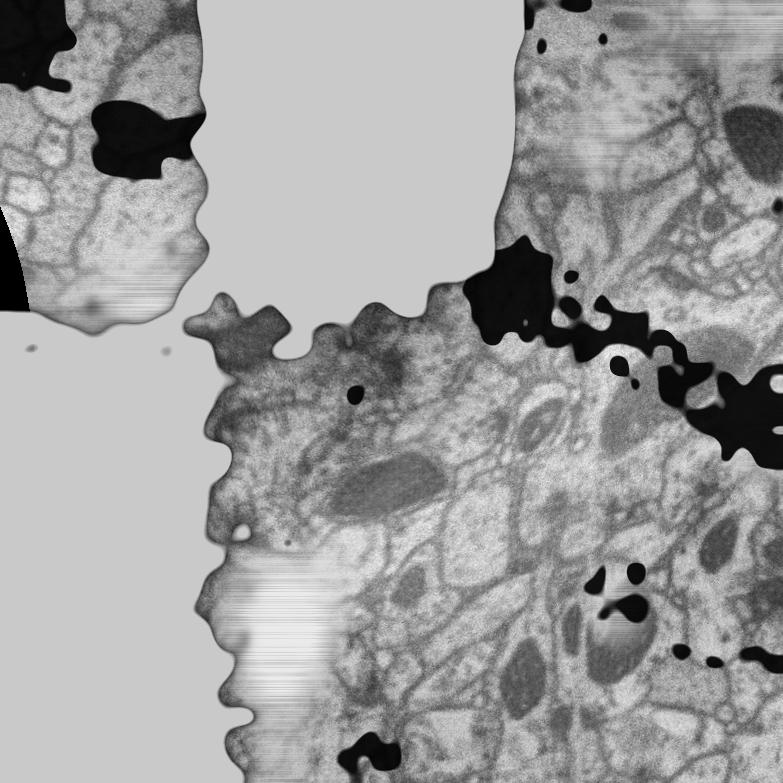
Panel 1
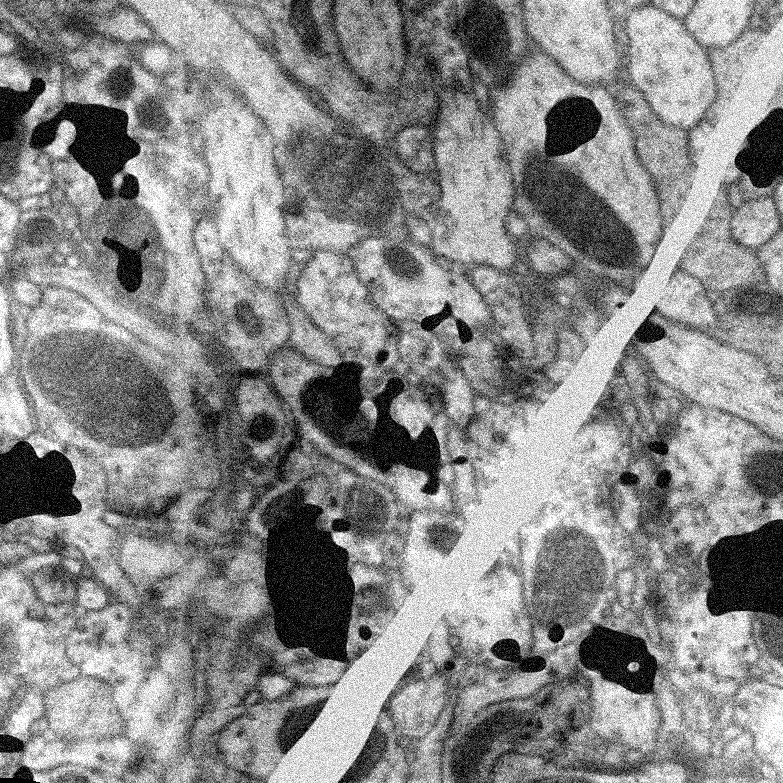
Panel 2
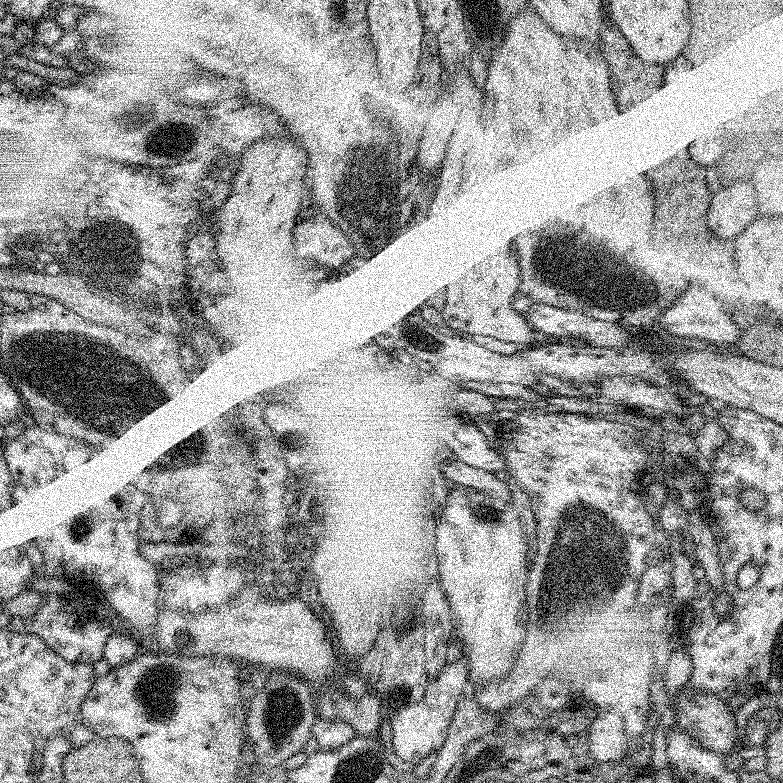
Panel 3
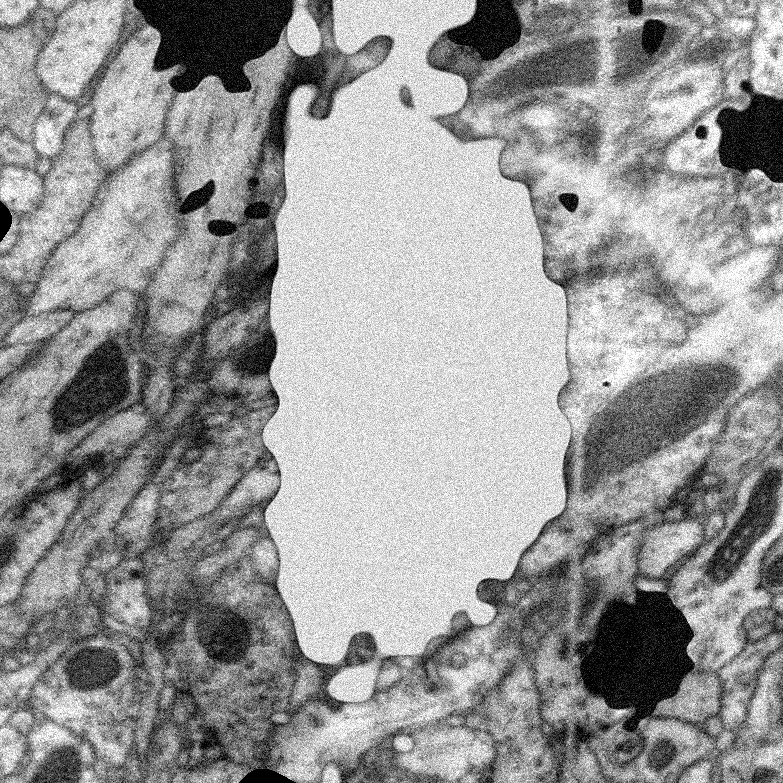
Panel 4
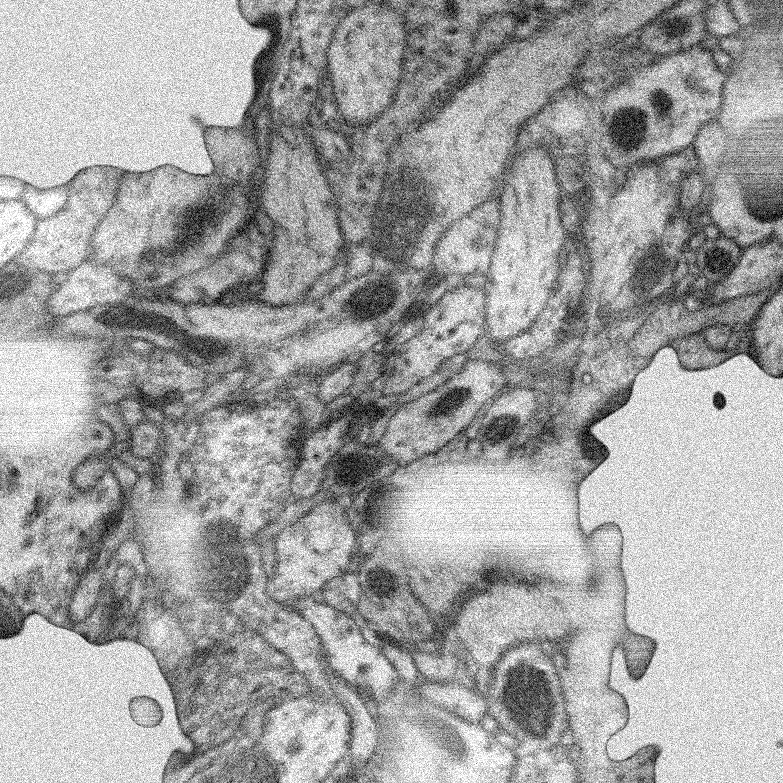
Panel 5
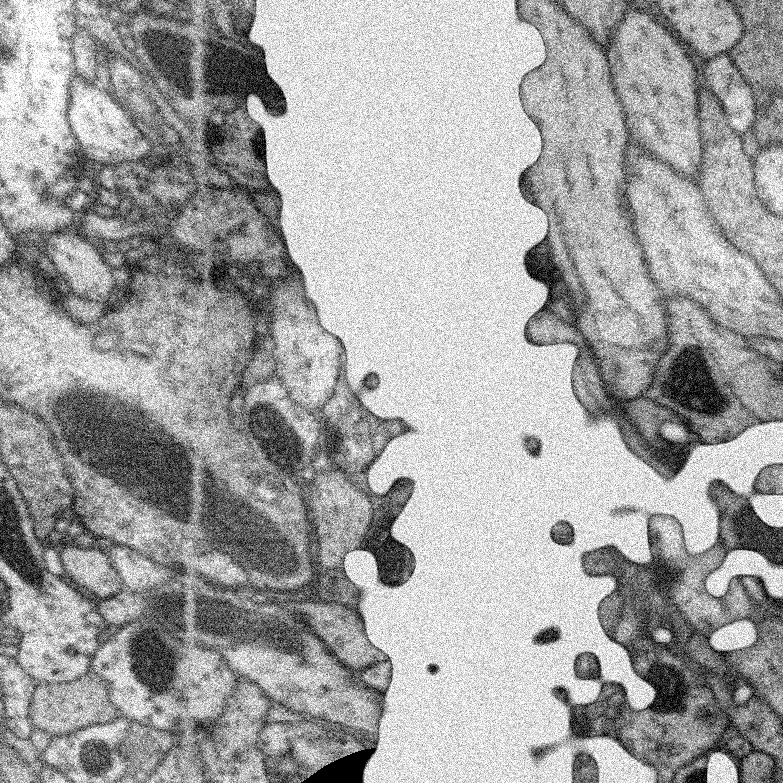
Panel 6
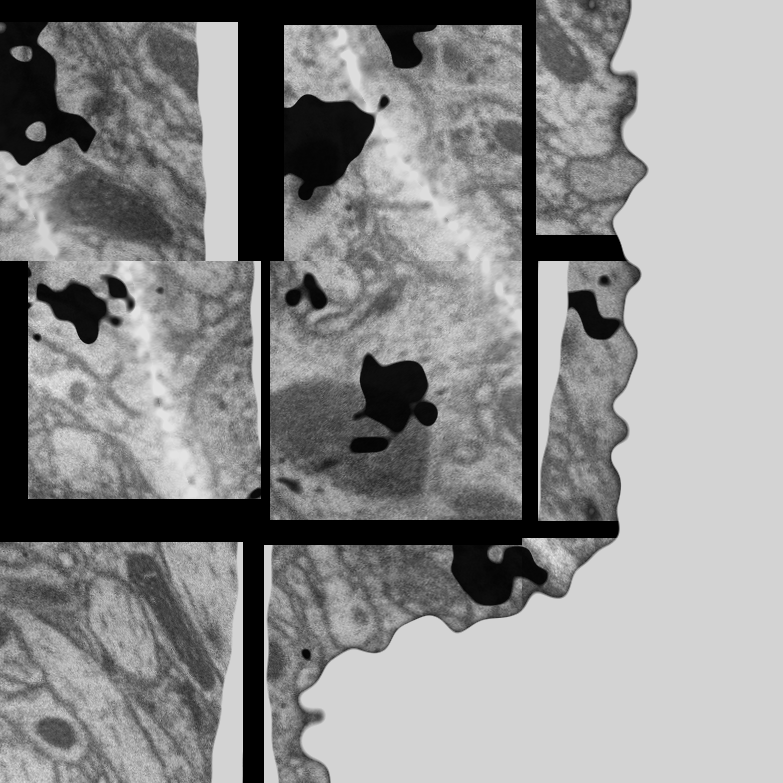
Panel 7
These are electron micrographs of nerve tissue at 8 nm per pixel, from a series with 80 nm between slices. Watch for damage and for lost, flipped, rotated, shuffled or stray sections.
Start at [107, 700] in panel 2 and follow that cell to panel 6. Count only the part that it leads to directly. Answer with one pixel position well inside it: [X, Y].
[63, 708]

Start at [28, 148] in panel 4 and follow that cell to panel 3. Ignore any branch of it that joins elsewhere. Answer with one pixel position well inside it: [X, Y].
[737, 165]

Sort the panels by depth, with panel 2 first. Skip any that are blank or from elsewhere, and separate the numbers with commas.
2, 3, 5, 1, 7, 4, 6

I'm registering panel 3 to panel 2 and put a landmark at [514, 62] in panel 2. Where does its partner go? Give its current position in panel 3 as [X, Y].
[498, 8]

